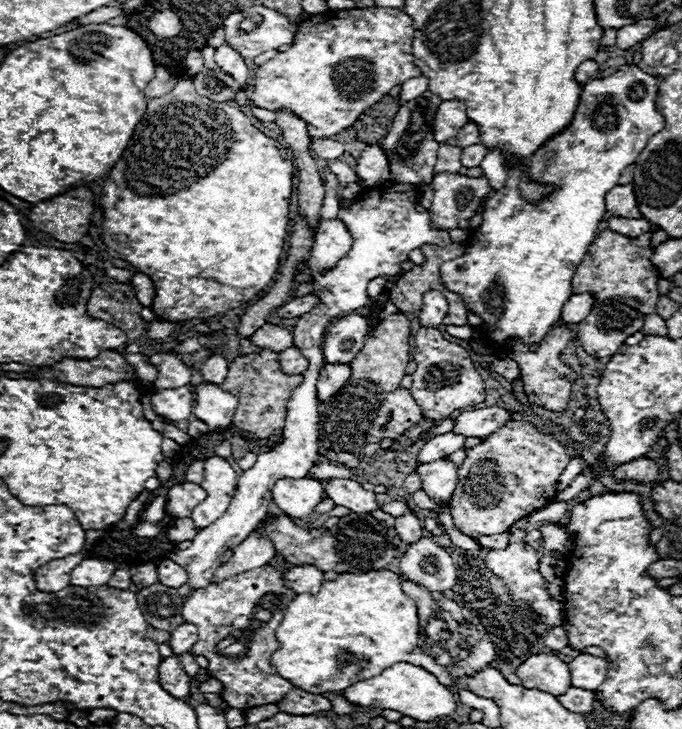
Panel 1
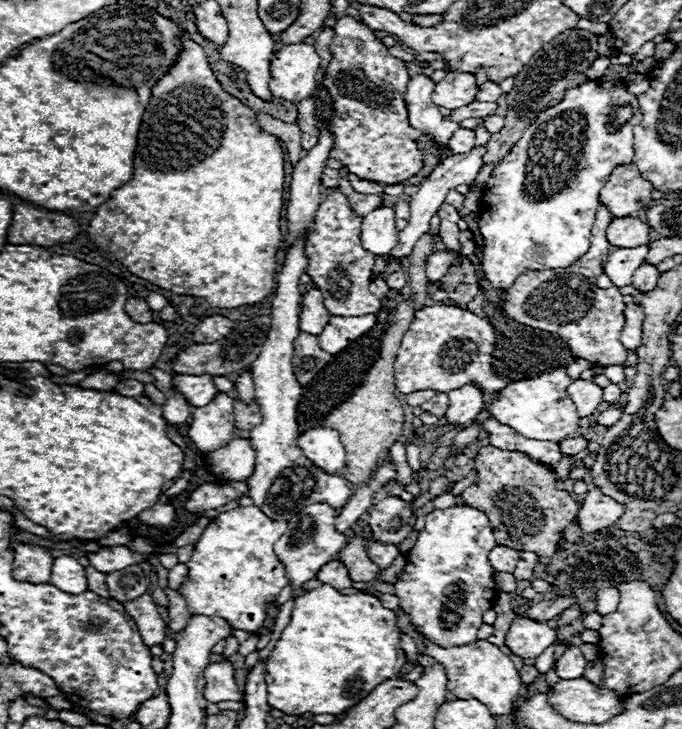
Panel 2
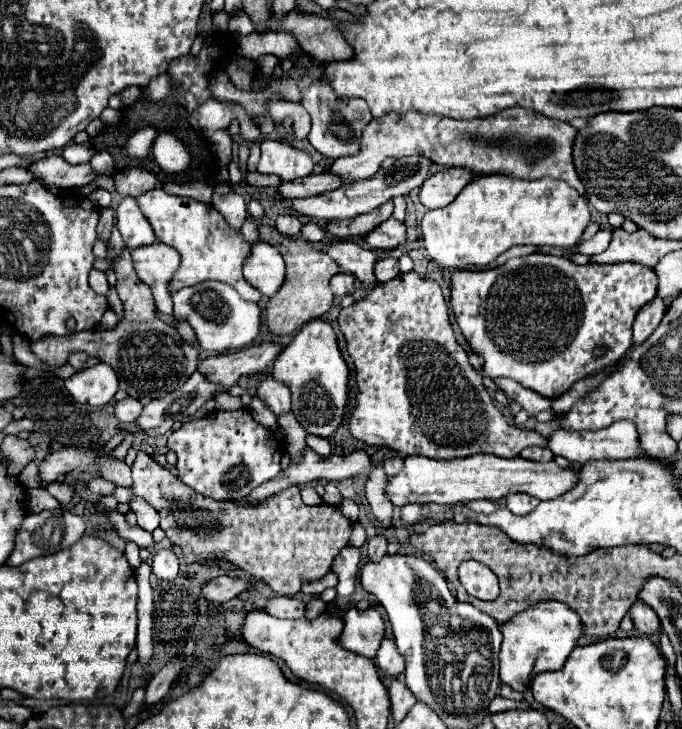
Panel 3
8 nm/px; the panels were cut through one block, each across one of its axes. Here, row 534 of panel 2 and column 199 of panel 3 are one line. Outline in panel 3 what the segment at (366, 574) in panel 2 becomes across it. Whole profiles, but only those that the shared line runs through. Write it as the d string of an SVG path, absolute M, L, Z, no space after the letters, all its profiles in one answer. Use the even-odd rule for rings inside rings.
M124 250L116 260L116 290L124 304L124 318L114 328L92 328L84 332L72 332L64 338L44 338L32 342L32 352L48 362L52 368L66 364L68 354L86 352L92 358L98 358L104 364L110 364L118 376L120 388L128 390L132 398L156 398L176 388L182 388L184 382L196 372L200 352L182 340L174 326L164 324L158 318L156 304L150 288L136 276L132 268L130 250ZM104 350L104 352L102 352Z

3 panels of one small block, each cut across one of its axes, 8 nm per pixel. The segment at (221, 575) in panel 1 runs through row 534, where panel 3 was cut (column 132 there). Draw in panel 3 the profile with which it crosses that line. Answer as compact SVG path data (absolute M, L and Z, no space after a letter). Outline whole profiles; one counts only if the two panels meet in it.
M162 242L148 246L138 246L130 250L132 264L138 278L152 288L157 310L164 315L172 315L173 302L168 292L168 280L180 264L180 254Z

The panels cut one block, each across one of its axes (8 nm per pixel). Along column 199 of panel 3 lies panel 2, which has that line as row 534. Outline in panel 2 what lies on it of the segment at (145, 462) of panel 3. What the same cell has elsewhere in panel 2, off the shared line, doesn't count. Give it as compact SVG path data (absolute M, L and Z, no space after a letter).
M482 446L474 456L476 482L460 494L462 504L488 516L494 538L500 546L552 556L568 524L578 516L580 504L564 490L556 488L556 474L550 466L534 462L528 454Z

